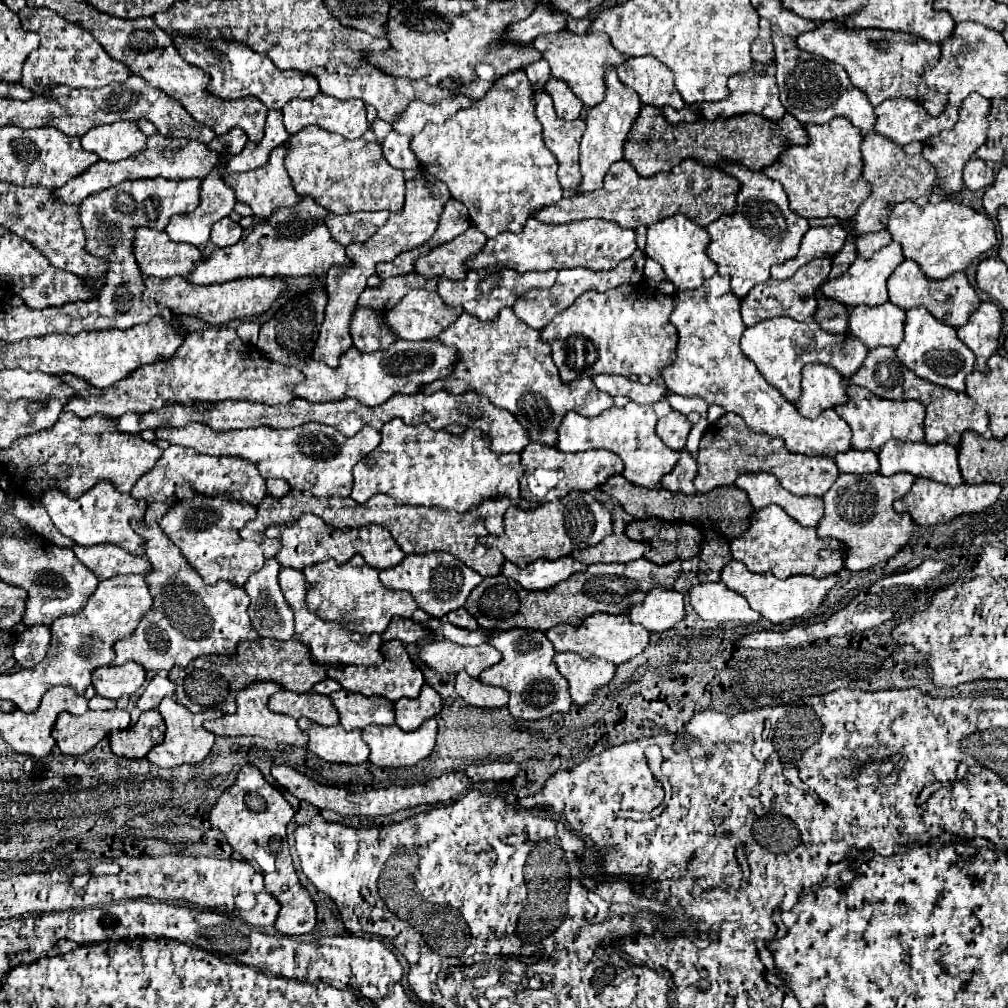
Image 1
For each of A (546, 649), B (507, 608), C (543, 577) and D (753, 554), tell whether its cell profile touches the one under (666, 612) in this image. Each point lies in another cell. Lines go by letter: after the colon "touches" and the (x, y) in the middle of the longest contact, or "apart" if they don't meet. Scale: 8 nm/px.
A: apart
B: touches (645, 596)
C: apart
D: apart

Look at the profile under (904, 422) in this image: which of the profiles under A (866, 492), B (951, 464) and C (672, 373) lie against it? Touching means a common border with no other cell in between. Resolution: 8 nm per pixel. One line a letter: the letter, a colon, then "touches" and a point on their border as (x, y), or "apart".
A: apart
B: touches (899, 441)
C: touches (848, 424)

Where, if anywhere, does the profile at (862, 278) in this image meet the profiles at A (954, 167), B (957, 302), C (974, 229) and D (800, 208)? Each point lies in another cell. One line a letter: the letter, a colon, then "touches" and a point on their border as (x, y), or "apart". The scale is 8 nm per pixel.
A: apart
B: touches (890, 277)
C: touches (901, 247)
D: apart

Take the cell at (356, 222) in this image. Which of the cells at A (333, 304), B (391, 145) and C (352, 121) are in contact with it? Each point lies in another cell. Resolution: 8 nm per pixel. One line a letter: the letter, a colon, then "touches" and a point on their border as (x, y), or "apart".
A: touches (370, 235)
B: apart
C: apart

